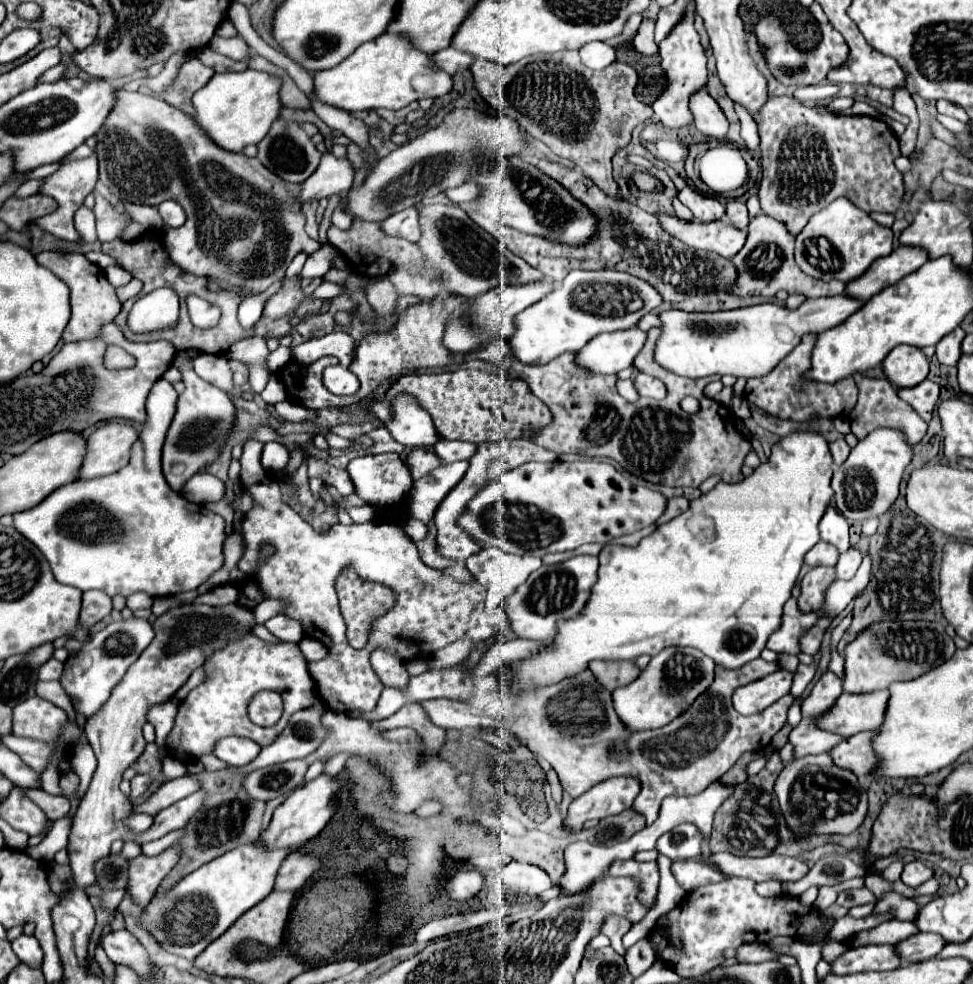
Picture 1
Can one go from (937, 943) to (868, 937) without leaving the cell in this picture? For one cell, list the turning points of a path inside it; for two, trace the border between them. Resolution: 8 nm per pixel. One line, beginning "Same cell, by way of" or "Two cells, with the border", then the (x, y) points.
Two cells, with the border (894, 946), (895, 944), (898, 944), (899, 942), (902, 942), (903, 940), (910, 938), (911, 936), (913, 936), (913, 934), (916, 934), (920, 931)

